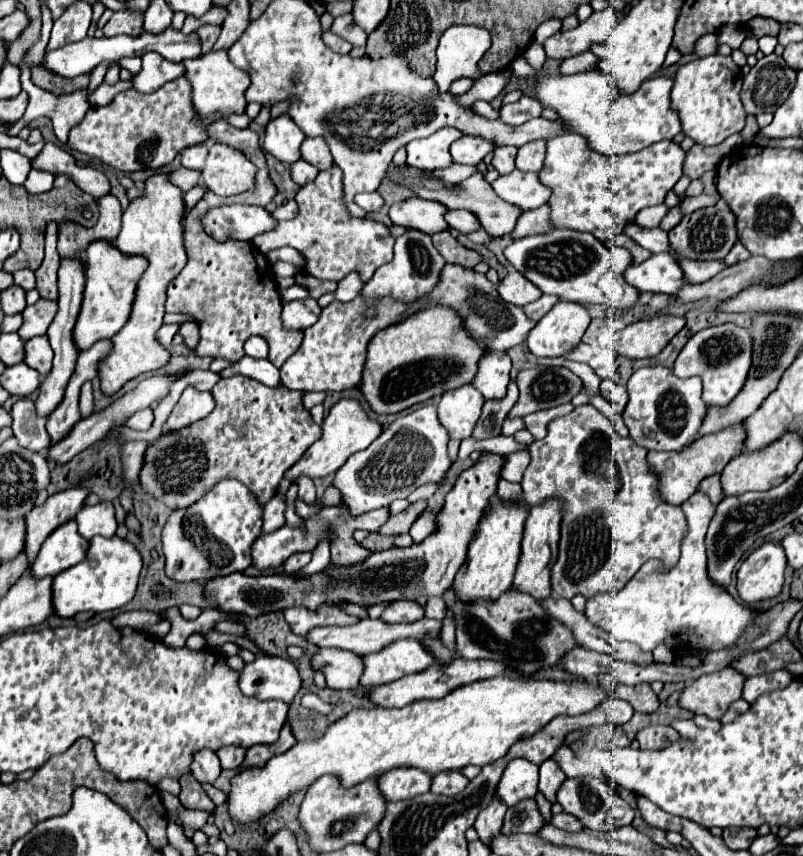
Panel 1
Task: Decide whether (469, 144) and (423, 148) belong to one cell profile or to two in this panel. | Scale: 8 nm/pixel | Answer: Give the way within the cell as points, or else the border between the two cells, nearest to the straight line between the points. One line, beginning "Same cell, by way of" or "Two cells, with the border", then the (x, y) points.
Two cells, with the border (454, 164), (452, 154), (450, 153), (450, 147), (452, 146), (452, 143), (456, 141), (456, 139), (461, 139), (465, 134)

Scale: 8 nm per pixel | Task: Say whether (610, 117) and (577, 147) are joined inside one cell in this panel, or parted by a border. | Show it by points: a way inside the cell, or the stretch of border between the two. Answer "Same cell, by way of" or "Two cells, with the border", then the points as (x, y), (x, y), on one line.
Two cells, with the border (570, 131), (585, 137), (593, 150), (600, 151), (601, 154), (609, 156), (635, 153), (654, 143), (662, 142), (663, 140), (673, 140)

